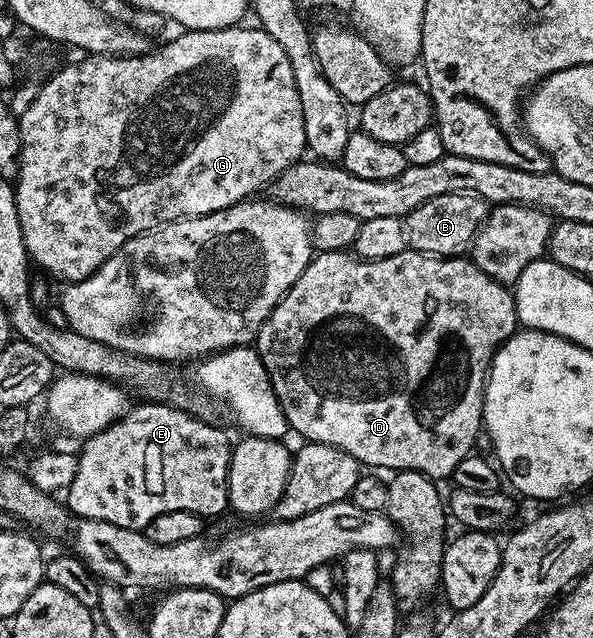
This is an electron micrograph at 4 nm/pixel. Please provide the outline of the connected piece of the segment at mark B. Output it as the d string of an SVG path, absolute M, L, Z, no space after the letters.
M469 192L438 194L438 198L422 202L422 206L414 209L409 216L403 217L408 248L414 252L428 252L431 256L454 256L463 253L476 237L476 231L488 217L489 211L487 200Z

